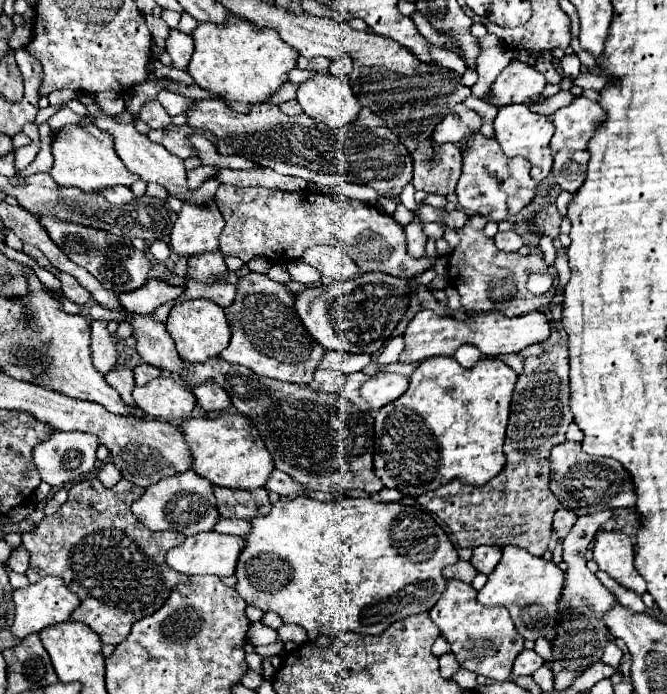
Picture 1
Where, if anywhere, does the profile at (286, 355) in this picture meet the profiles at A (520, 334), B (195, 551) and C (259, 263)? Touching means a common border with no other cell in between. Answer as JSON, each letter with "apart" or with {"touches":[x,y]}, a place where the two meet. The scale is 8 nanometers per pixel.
{"A":"apart","B":"apart","C":{"touches":[258,272]}}

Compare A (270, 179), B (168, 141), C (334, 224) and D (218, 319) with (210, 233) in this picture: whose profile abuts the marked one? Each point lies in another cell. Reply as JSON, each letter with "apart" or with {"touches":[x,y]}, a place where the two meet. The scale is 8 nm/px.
{"A":"apart","B":"apart","C":{"touches":[223,226]},"D":"apart"}

